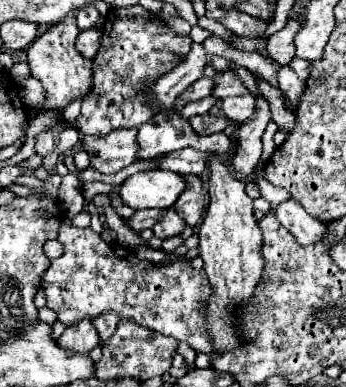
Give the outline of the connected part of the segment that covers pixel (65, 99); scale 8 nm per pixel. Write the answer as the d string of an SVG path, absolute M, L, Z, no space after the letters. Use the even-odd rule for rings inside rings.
M69 16L65 22L49 28L45 34L41 34L27 50L27 64L31 70L31 76L37 78L45 88L45 102L41 108L27 108L27 120L25 120L25 132L29 126L29 120L39 114L41 110L57 110L59 112L59 124L67 124L63 118L63 110L75 100L85 98L93 88L93 70L91 60L83 58L75 48L75 38L79 34L79 28L75 24L75 16Z

